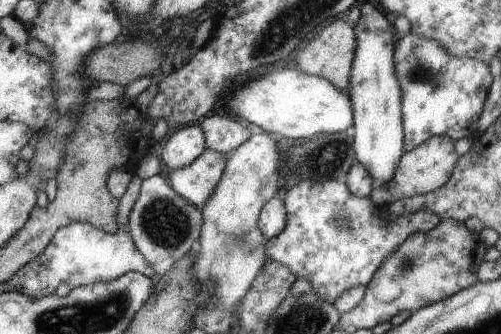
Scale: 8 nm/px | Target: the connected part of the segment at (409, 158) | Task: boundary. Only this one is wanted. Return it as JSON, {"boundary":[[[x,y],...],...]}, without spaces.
{"boundary":[[[434,136],[430,141],[426,141],[413,151],[406,152],[394,179],[392,179],[392,183],[388,183],[386,187],[375,185],[370,199],[376,205],[382,206],[400,201],[400,199],[410,199],[410,197],[416,197],[416,195],[430,194],[437,191],[450,181],[450,177],[456,169],[456,163],[460,160],[460,155],[458,155],[454,143],[455,141],[450,137]]]}

